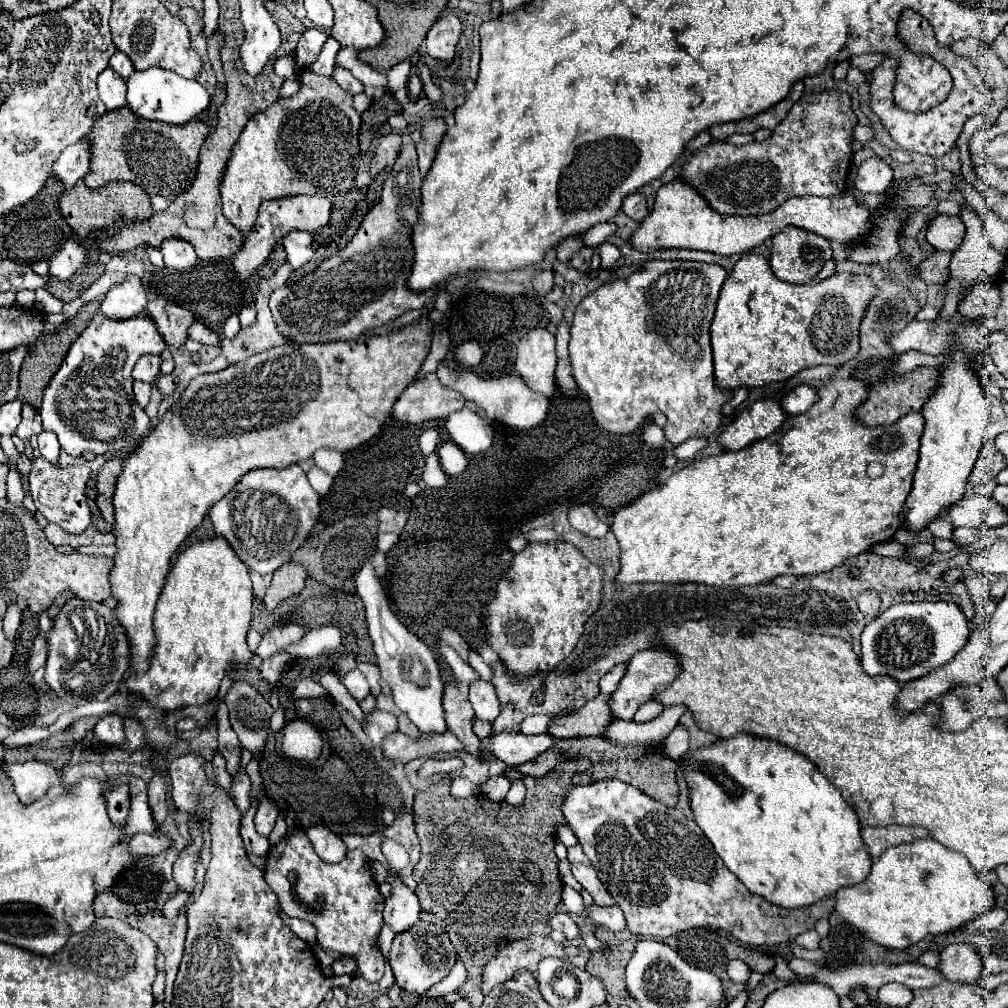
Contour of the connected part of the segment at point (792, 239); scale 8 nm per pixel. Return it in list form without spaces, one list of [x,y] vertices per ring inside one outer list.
[[[784,228],[778,236],[772,238],[772,254],[770,254],[770,266],[774,274],[792,284],[808,284],[812,282],[818,272],[822,270],[824,262],[832,258],[830,242],[814,232],[806,232],[802,228]]]

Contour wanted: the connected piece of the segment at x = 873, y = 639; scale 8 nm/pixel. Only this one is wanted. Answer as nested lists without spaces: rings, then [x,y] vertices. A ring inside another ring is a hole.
[[[906,602],[894,604],[872,620],[862,632],[862,668],[876,676],[888,674],[902,684],[926,676],[930,670],[950,662],[968,640],[968,620],[958,604]]]

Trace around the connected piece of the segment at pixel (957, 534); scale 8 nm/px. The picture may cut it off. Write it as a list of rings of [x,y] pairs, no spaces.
[[[954,528],[952,542],[958,548],[970,548],[978,538],[980,538],[980,530],[976,530],[976,528]]]

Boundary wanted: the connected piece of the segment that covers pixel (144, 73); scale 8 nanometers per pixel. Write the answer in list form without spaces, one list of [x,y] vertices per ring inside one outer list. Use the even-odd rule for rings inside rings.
[[[164,68],[134,70],[126,80],[128,84],[128,106],[140,116],[150,120],[162,120],[168,124],[186,124],[194,120],[202,110],[208,108],[210,94],[196,80],[186,80]]]

